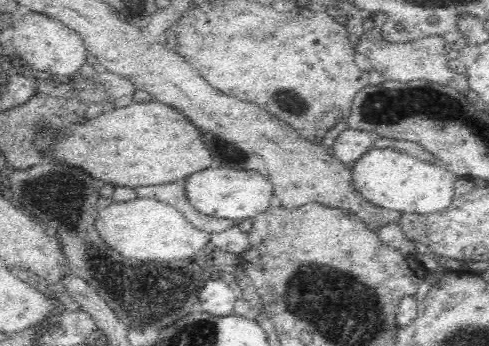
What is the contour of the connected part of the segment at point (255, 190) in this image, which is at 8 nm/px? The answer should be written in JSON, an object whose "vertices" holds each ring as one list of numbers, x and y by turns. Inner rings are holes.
{"vertices":[[233,167,205,169,187,176,187,179,182,182,190,204,201,213,213,217,233,220,254,218,276,201,274,184,258,171,245,171,245,169,233,169]]}

